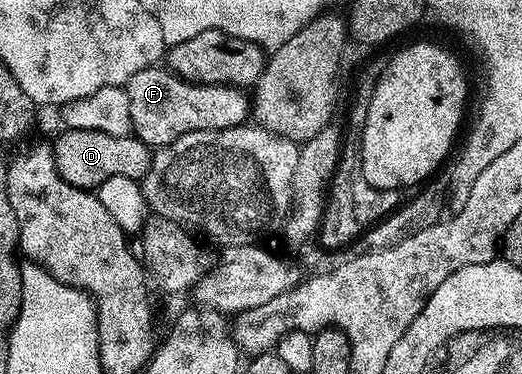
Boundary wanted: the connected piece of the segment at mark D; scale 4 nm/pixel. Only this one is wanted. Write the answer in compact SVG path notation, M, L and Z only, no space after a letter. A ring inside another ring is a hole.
M64 129L62 135L52 143L56 170L60 178L72 187L92 191L98 188L109 176L127 176L141 181L150 168L153 150L141 138L128 134L113 137L101 131L89 129Z

